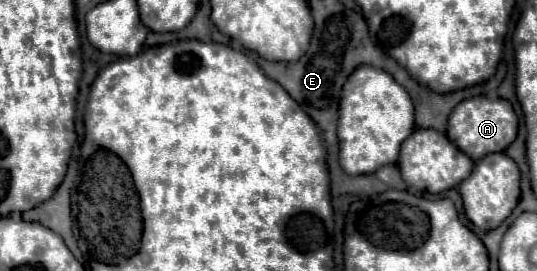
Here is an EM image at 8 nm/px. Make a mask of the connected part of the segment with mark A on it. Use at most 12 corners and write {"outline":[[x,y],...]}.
{"outline":[[464,99],[448,139],[470,159],[506,151],[518,117],[506,99]]}

